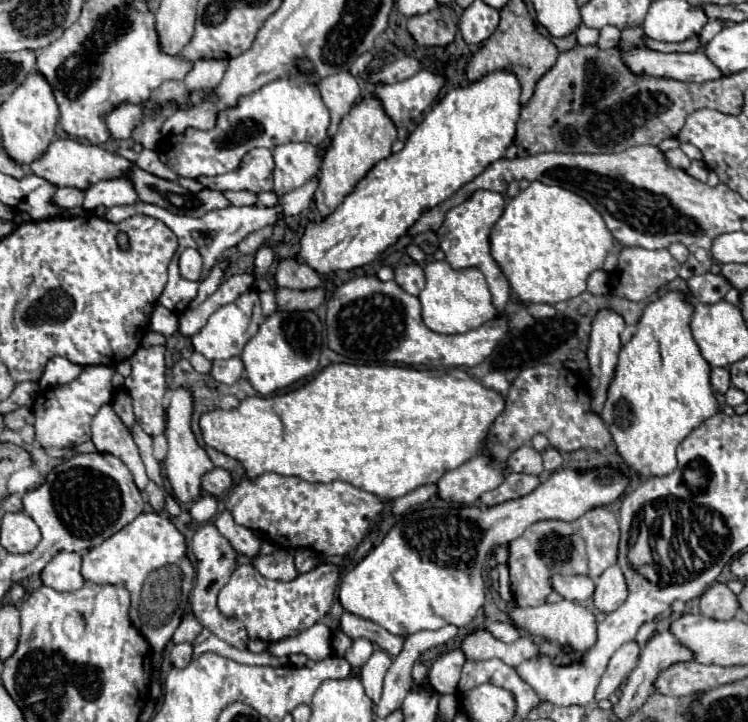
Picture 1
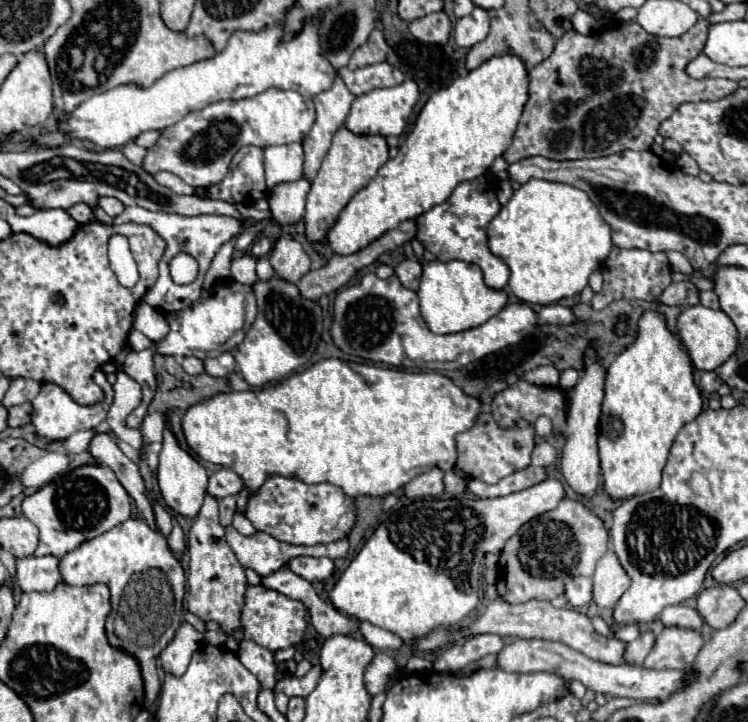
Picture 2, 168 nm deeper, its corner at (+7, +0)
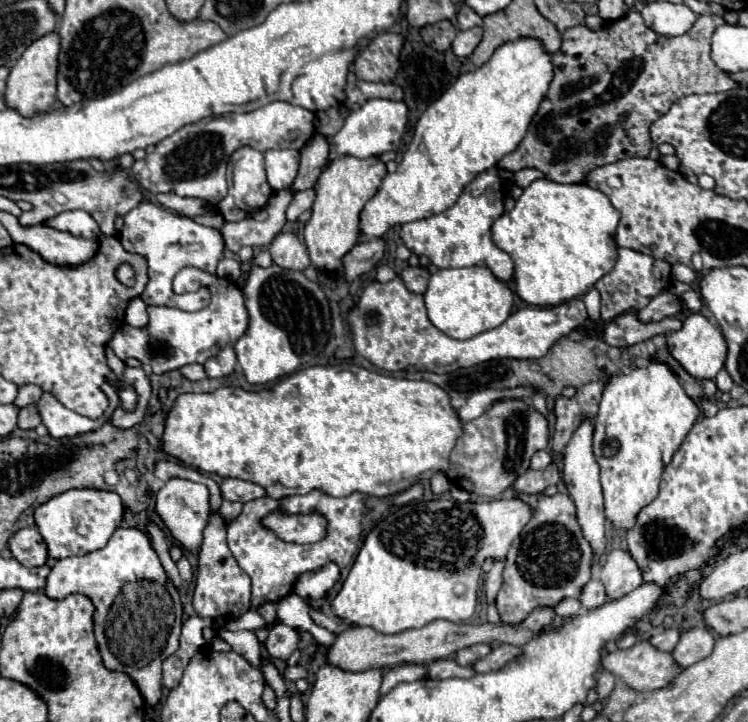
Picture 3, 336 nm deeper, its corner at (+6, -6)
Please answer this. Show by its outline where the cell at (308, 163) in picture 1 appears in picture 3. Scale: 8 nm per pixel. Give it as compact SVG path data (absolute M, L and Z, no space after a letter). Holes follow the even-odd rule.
M267 150L265 152L267 180L273 190L283 190L293 184L299 168L299 152L295 150Z

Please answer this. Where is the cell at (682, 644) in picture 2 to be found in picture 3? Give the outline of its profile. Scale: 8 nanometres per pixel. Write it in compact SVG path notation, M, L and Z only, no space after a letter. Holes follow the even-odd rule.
M691 628L681 636L679 644L673 650L673 656L683 668L689 668L691 664L707 658L713 652L713 646L715 638L709 628Z

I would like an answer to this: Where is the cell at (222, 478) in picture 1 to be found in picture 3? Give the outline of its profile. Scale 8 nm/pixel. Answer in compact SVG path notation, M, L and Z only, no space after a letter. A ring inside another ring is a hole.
M235 478L223 480L221 492L223 492L223 498L237 500L237 502L251 502L251 500L263 498L267 494L263 486L247 482L247 480L235 480Z

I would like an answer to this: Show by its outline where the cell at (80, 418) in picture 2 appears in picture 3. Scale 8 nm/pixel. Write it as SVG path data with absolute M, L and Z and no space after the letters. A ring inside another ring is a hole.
M105 382L103 384L103 392L109 398L109 408L105 410L103 418L99 418L99 420L91 420L87 416L81 416L81 414L65 408L53 394L43 392L43 396L39 400L39 414L41 414L43 424L47 426L49 434L53 438L63 438L63 436L77 436L77 434L101 428L101 424L109 420L111 412L119 404L119 394L117 394L117 390L111 384Z

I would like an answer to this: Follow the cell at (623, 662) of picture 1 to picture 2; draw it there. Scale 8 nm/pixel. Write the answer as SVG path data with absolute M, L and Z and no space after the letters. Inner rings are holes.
M646 630L644 634L640 634L638 640L634 642L628 642L624 646L624 660L626 664L634 664L634 666L640 666L644 662L644 658L648 656L648 652L652 650L654 646L654 632L652 630Z

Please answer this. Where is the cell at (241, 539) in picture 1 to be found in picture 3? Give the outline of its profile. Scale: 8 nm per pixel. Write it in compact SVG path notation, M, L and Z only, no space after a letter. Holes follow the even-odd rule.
M223 500L223 504L221 504L221 514L223 514L225 520L233 520L235 516L241 514L241 508L243 508L241 502L229 502L229 500Z

